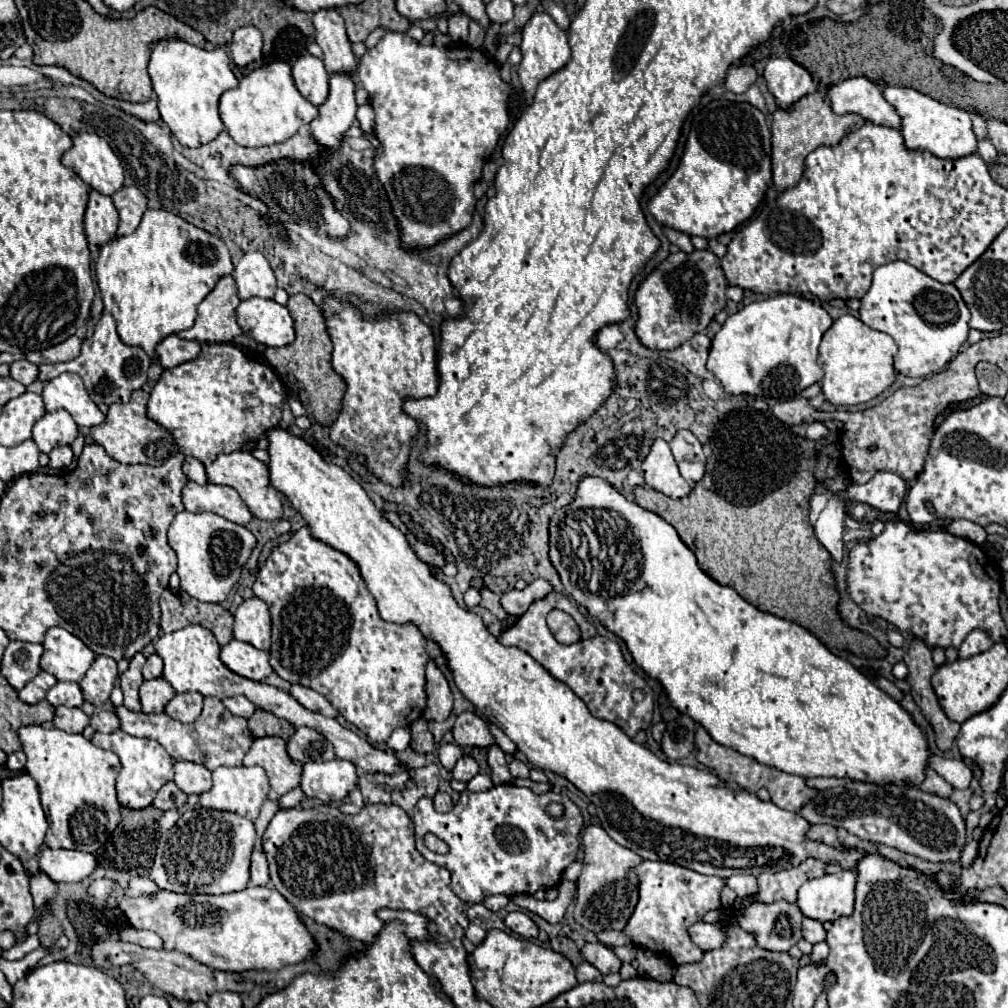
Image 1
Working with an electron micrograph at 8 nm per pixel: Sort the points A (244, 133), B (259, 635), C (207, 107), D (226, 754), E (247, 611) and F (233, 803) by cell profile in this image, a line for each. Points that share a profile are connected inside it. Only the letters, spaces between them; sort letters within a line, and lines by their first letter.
A
B E
C
D
F

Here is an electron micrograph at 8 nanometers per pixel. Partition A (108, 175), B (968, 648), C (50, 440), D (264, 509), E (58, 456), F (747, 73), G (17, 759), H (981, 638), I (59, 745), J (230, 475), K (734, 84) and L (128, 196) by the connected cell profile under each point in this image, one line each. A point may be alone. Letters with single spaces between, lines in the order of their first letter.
A
B H
C
D J
E
F K
G
I
L

